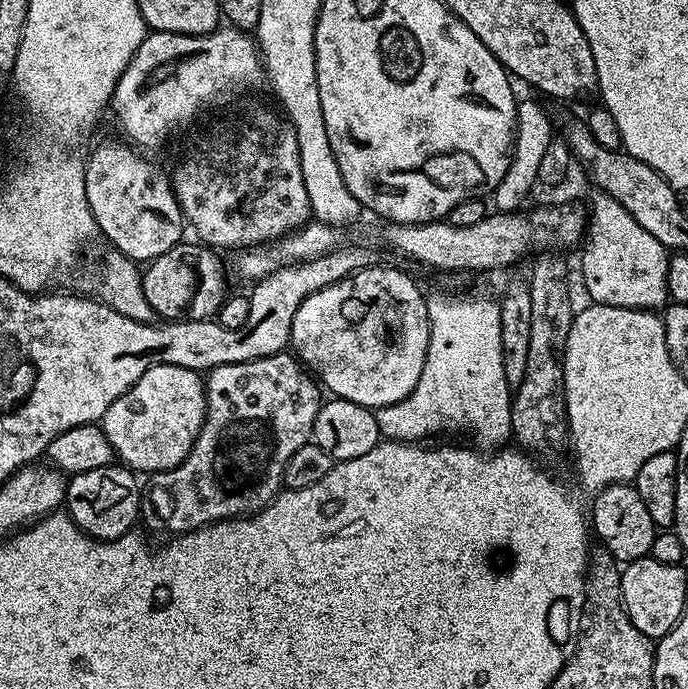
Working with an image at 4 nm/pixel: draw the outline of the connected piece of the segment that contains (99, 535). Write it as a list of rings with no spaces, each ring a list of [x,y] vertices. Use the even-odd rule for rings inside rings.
[[[115,463],[98,470],[86,470],[68,480],[66,511],[70,519],[95,540],[117,540],[137,527],[142,484],[137,473]]]

